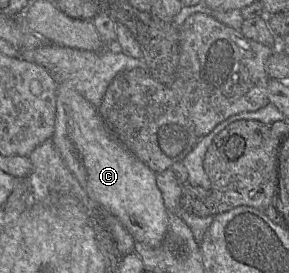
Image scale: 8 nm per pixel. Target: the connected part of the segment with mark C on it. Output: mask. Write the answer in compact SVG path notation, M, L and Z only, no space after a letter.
M57 83L56 122L51 139L91 201L115 216L135 242L153 248L161 245L168 229L169 212L157 187L156 173L113 136L98 108L63 83Z

